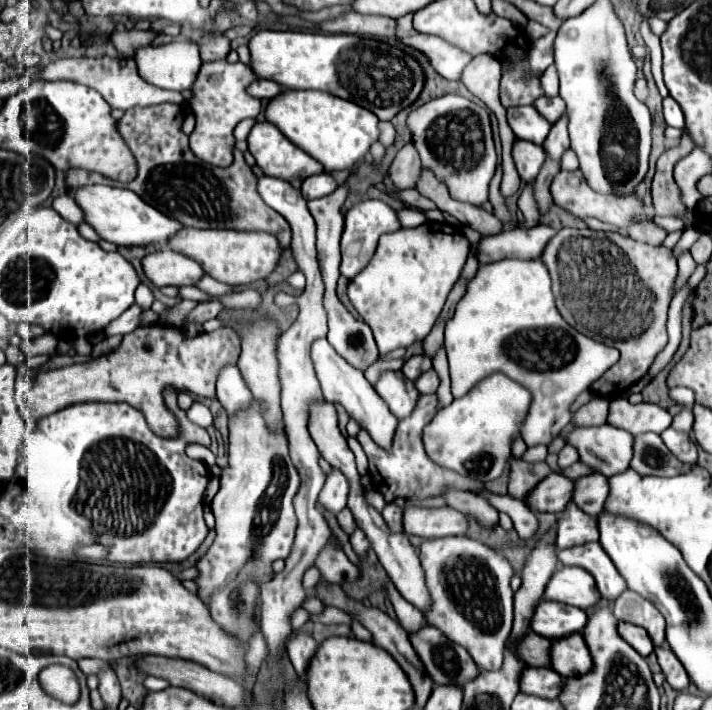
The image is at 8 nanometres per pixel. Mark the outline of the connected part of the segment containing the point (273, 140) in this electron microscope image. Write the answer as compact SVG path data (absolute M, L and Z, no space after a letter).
M257 121L249 133L249 151L265 175L283 181L307 179L323 171L323 165L293 145L275 125Z

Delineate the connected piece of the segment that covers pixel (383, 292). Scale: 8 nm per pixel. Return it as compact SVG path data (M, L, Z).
M427 221L415 229L397 229L379 239L369 265L351 279L349 299L361 319L373 329L379 353L423 341L435 325L445 299L459 279L469 255L465 235L449 225Z

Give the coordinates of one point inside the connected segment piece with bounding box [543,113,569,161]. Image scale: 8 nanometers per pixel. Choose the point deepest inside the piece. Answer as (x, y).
(558, 141)

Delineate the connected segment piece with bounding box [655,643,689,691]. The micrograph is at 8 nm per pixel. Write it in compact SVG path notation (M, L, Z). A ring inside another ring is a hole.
M661 645L655 649L657 653L657 659L659 659L659 665L661 665L661 671L667 679L667 683L677 689L677 691L683 691L687 685L689 685L689 675L685 675L685 667L681 667L681 661L673 655L673 651L669 651L669 645Z

